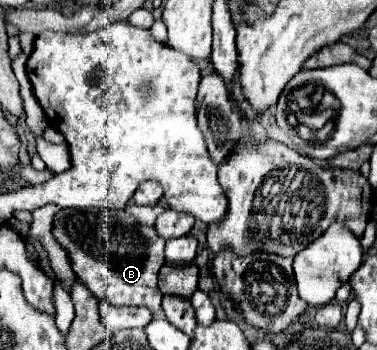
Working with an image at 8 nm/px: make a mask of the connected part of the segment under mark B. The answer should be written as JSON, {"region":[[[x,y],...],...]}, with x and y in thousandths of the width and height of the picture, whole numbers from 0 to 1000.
{"region":[[[162,597],[141,620],[141,677],[183,723],[199,786],[236,820],[257,854],[284,854],[300,871],[363,871],[395,889],[427,883],[432,837],[416,820],[416,780],[438,751],[438,683],[427,683],[411,649],[363,637],[337,603],[294,597]]]}

